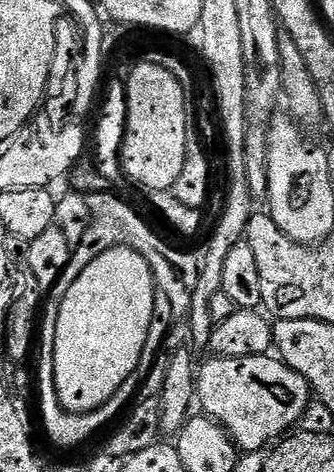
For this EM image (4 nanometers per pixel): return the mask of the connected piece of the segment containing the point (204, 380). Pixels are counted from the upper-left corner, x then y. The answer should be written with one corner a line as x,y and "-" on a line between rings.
261,354
249,355
247,358
209,358
211,359
197,370
197,402
198,405
199,402
203,405
202,413
218,422
240,451
259,452
264,449
262,446
270,447
276,440
282,439
288,431
295,428
290,426
295,426
302,420
307,405
313,402
313,391
305,376
293,372
293,368
289,368
278,357

